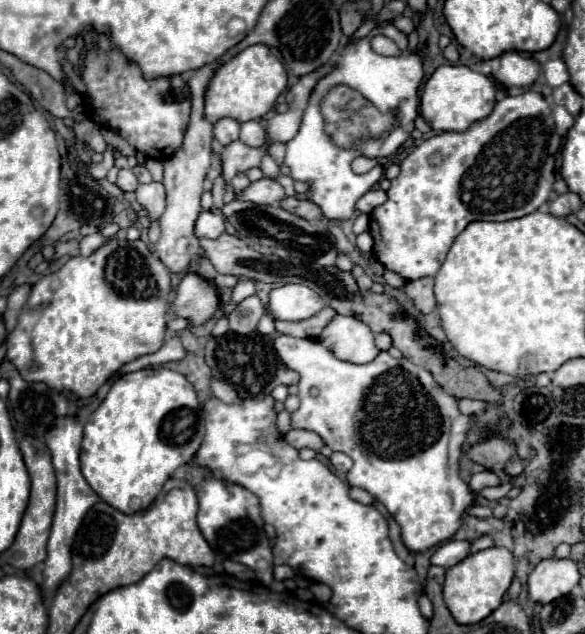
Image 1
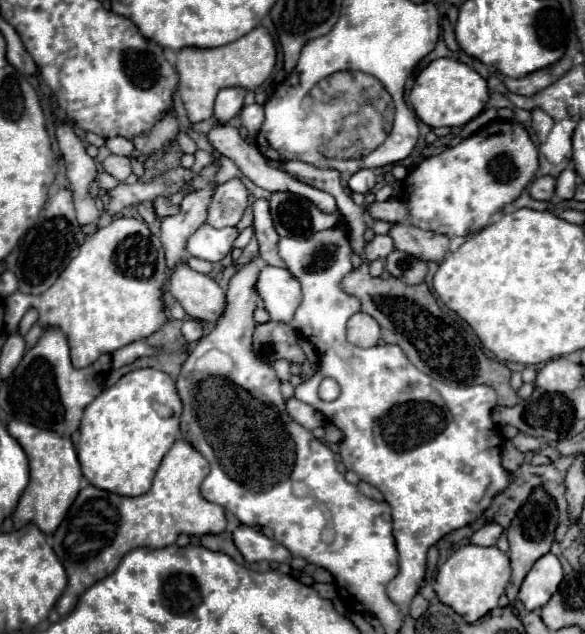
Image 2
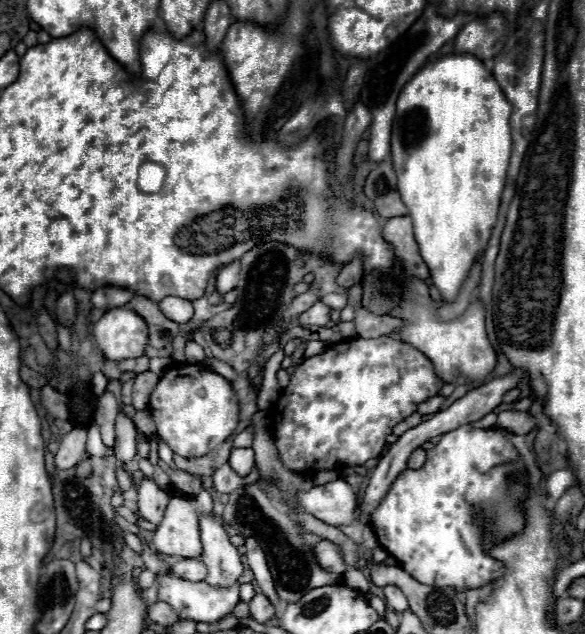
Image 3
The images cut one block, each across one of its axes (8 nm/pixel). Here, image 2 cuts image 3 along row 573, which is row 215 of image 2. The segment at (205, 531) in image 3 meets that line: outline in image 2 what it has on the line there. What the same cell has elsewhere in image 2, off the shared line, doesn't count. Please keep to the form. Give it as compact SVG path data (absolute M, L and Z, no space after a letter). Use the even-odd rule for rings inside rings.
M228 180L214 190L212 204L208 206L208 224L214 228L236 226L248 206L248 192L240 180Z

